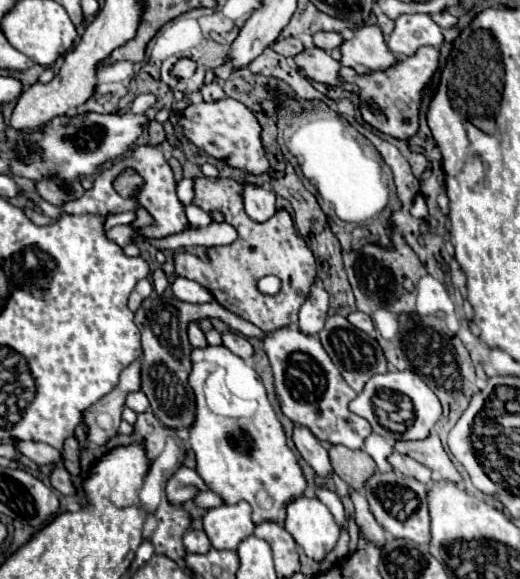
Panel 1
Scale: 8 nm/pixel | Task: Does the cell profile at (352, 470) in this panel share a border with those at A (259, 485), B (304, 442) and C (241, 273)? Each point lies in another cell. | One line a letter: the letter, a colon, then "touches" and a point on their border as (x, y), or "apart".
A: apart
B: touches (330, 462)
C: apart

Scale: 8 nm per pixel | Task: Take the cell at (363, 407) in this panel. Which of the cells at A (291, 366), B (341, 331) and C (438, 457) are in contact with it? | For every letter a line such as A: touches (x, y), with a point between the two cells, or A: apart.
A: touches (359, 414)
B: touches (371, 377)
C: touches (413, 440)

